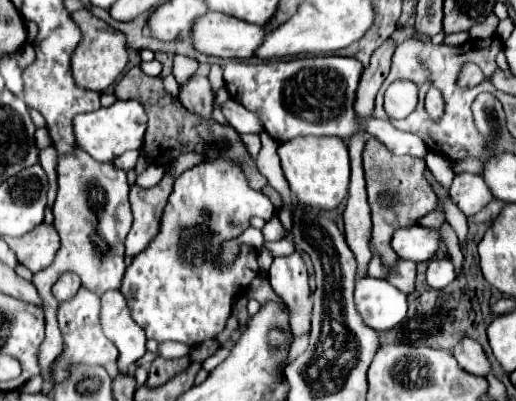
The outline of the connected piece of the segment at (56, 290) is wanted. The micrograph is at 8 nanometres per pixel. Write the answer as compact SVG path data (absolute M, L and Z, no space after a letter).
M62 273L58 277L58 281L52 285L52 293L62 303L62 301L74 297L78 287L80 287L80 277L76 273Z

